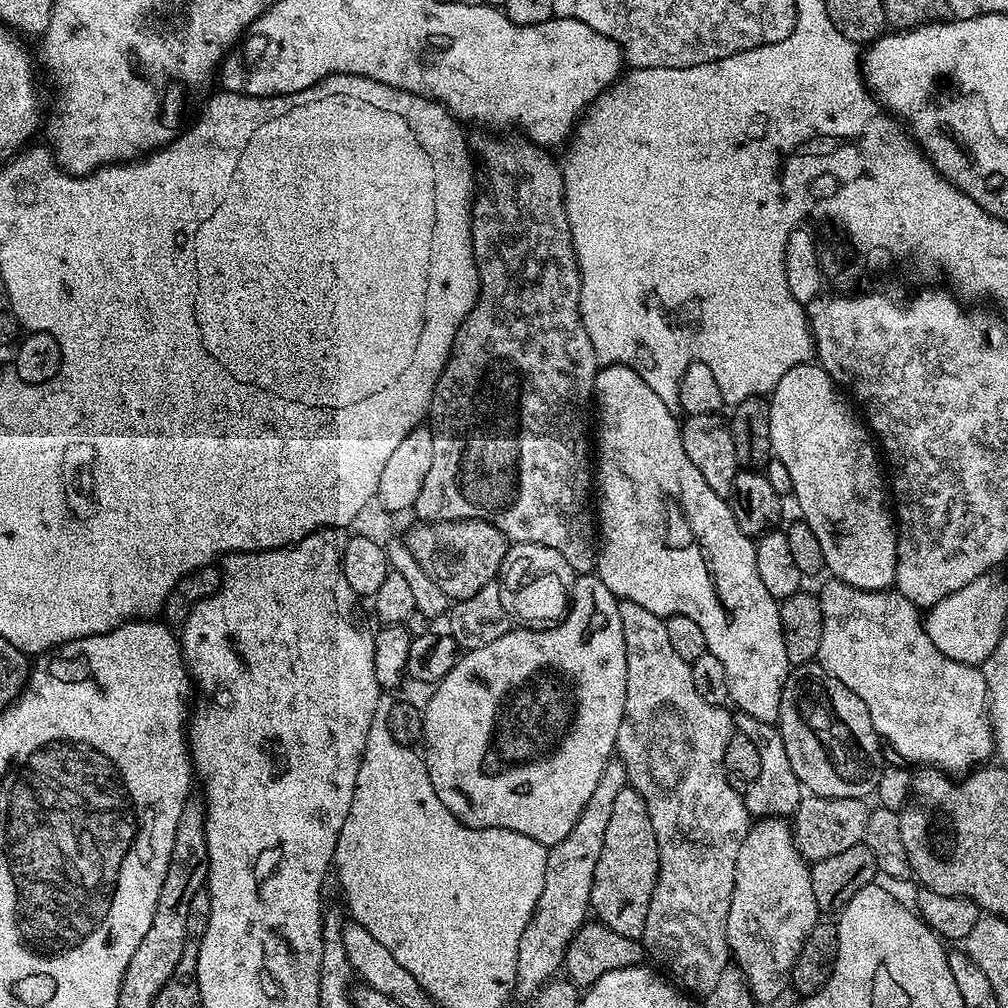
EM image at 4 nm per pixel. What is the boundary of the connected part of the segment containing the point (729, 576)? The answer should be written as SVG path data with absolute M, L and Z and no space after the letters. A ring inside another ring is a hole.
M606 364L597 371L596 374L596 390L594 393L594 484L598 489L598 551L596 554L595 575L606 586L606 590L610 590L616 595L617 600L629 600L630 602L638 602L638 606L646 606L646 610L650 610L650 614L658 614L665 618L670 616L685 616L691 618L701 628L702 635L706 638L706 646L708 652L714 654L714 658L718 658L718 662L722 662L722 666L726 666L726 682L728 683L728 694L731 703L741 712L750 714L750 718L758 718L758 722L766 722L767 724L776 724L780 718L780 703L782 702L782 690L784 683L788 681L788 673L790 665L786 658L786 642L782 638L782 622L780 621L780 606L777 600L770 594L770 590L766 590L766 586L762 582L762 578L758 574L758 566L756 565L756 545L753 537L742 534L742 530L738 526L738 522L732 513L732 505L727 499L718 494L714 494L714 490L710 490L710 485L704 481L702 474L694 467L694 462L690 462L690 458L686 458L686 449L682 446L682 434L680 433L681 421L676 420L677 413L673 409L666 406L666 402L662 402L662 398L658 398L658 394L654 394L654 390L650 390L650 386L646 386L646 382L642 382L635 370L629 364Z

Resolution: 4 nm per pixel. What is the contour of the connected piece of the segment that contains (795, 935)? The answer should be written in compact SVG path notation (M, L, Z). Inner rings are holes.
M760 818L755 821L749 827L748 833L746 834L746 838L742 838L742 850L738 850L738 862L734 866L734 894L732 895L732 901L730 902L730 914L726 918L726 938L728 939L728 950L731 956L731 959L734 961L735 967L739 968L741 972L744 973L744 978L748 982L748 988L752 992L753 1001L759 1002L760 1000L764 1004L768 1004L771 1000L776 1000L780 995L783 994L784 988L786 992L786 985L790 980L790 973L792 971L792 967L794 966L794 962L798 958L798 954L802 950L802 946L806 942L806 938L810 934L810 930L815 924L818 922L818 909L816 907L816 903L814 902L814 886L812 885L812 870L809 864L809 861L805 860L803 856L801 856L800 851L796 848L796 843L794 842L794 838L792 837L792 829L790 827L789 821L784 818Z

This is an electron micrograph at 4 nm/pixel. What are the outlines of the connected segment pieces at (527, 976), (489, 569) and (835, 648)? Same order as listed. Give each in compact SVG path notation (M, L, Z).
M619 758L609 760L606 770L602 770L602 778L598 778L598 786L594 786L594 794L590 794L590 802L586 802L578 822L574 822L574 830L562 842L548 848L546 882L530 922L522 930L522 942L518 942L517 997L535 997L553 979L556 973L552 972L561 971L568 943L589 919L594 866L598 866L598 854L602 854L602 842L606 842L606 826L610 823L610 810L614 810L614 798L626 787L629 787L626 766Z
M443 520L437 524L416 522L406 535L406 543L410 554L418 558L422 570L438 582L438 590L442 590L442 594L446 594L452 602L474 598L482 586L493 583L500 575L500 567L510 547L510 541L504 537L502 530L485 520Z
M835 578L829 579L829 581L829 584L824 589L819 589L818 592L822 606L822 646L818 646L816 660L826 670L826 674L838 678L838 682L842 682L842 686L846 686L846 690L858 694L858 698L862 698L862 702L866 702L866 710L870 710L870 722L874 722L874 730L880 736L881 741L889 749L892 747L902 759L909 760L909 762L904 761L909 765L931 766L945 774L957 774L956 772L964 774L983 765L987 761L984 759L987 756L991 757L994 752L992 722L988 715L988 687L983 671L977 665L959 664L946 658L946 654L942 654L942 650L938 650L938 646L934 646L934 642L930 642L924 629L921 609L917 608L914 602L907 600L901 592L895 590L871 592L870 590L858 590Z

